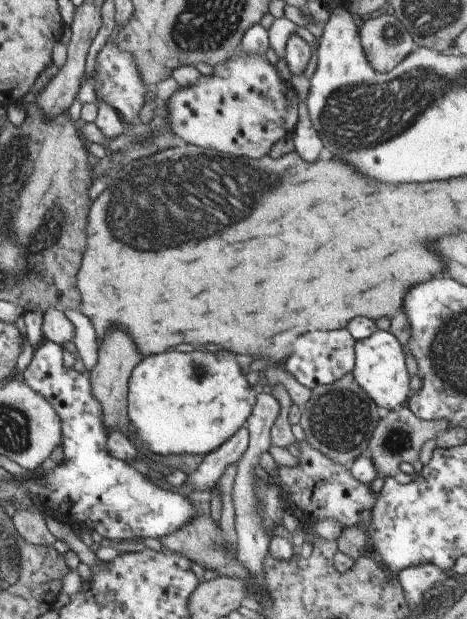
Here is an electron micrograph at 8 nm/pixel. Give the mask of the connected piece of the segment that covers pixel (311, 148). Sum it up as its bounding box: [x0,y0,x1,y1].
[291,102,324,162]

